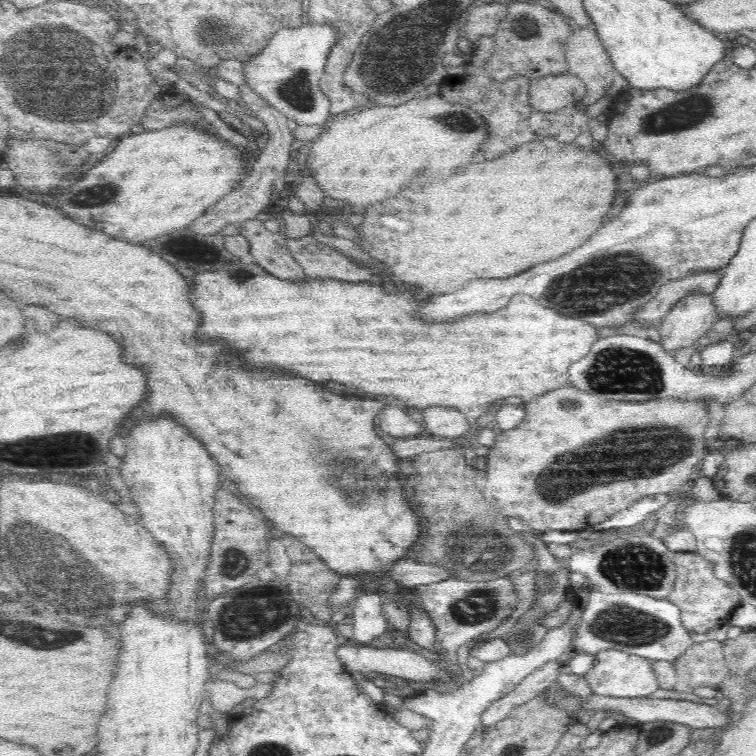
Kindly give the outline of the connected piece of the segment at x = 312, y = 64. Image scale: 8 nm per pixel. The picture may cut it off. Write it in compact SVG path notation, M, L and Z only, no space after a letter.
M304 24L300 28L282 28L268 41L268 46L243 63L247 85L272 108L298 125L327 124L331 119L330 101L320 90L326 56L338 34L334 28Z

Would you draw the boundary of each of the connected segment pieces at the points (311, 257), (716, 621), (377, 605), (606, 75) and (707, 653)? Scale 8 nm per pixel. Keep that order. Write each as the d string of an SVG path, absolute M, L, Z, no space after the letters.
M312 234L286 239L286 245L308 277L358 282L368 281L372 276L370 267L348 258L345 252L326 246L312 237Z
M678 552L674 558L678 578L674 592L668 596L682 610L682 624L692 632L706 632L710 628L720 628L728 624L732 610L740 604L740 596L726 582L714 576L714 566L692 552Z
M360 593L354 600L352 642L370 645L388 640L391 626L382 611L382 597L378 594Z
M591 26L575 27L565 42L568 72L578 75L586 84L586 94L580 98L578 109L586 111L590 104L606 95L606 89L618 76L599 34Z
M718 640L694 644L687 649L676 662L673 662L677 673L675 690L678 693L694 693L699 686L710 685L717 688L722 680L732 673L727 668Z

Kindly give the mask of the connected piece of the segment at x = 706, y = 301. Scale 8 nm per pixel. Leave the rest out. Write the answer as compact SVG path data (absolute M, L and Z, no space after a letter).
M690 294L672 307L657 325L664 351L674 355L676 350L686 346L700 348L697 340L720 318L712 299L708 294Z

